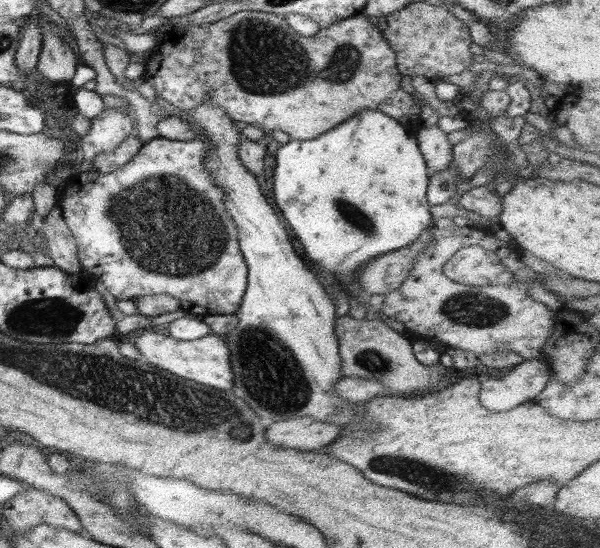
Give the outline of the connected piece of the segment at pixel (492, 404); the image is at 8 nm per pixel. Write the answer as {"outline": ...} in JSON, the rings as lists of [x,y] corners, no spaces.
{"outline":[[[543,358],[523,361],[502,378],[489,378],[480,383],[479,402],[493,412],[511,410],[533,401],[543,392],[549,378],[550,367]]]}

